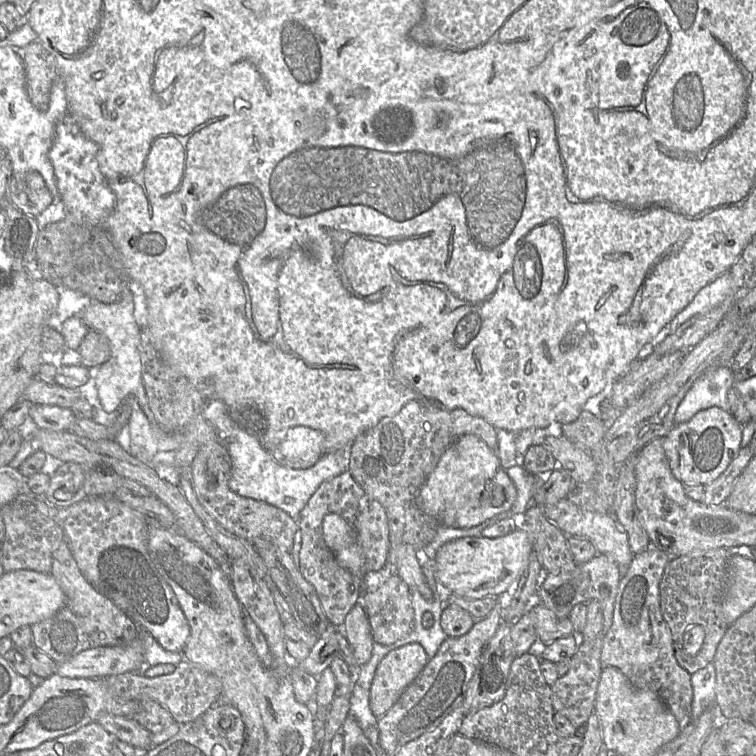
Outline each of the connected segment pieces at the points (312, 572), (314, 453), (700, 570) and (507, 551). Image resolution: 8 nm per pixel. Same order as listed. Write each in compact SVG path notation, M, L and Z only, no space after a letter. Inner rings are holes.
M348 470L324 481L300 512L291 550L294 563L315 589L330 624L342 627L346 616L361 596L363 579L342 568L325 544L322 522L329 513L341 516L356 532L367 572L381 570L388 562L389 527L384 507L365 493Z
M296 426L289 429L270 454L289 468L307 469L314 466L326 452L325 437L320 431L307 426Z
M718 548L671 558L659 584L660 609L672 634L675 658L691 675L713 661L718 644L729 628L721 620L721 602L730 556L728 549ZM690 626L702 626L705 632L702 647L695 656L688 655L683 646L683 635Z
M523 527L502 537L459 538L438 549L434 559L435 578L460 597L478 599L505 596L518 583L532 552L531 538Z

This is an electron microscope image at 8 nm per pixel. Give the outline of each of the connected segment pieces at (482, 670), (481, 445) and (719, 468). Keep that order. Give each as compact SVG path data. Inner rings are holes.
M501 622L495 634L485 647L479 664L473 674L462 703L465 715L495 704L503 699L506 692L509 669L513 659L517 656L512 638L512 623Z
M465 434L454 441L442 454L435 469L421 486L417 506L436 518L442 526L471 528L511 509L517 497L513 481L502 468L498 456L477 435Z
M712 407L695 414L688 422L675 425L663 438L663 448L673 476L682 484L706 486L717 479L741 449L741 425L727 411Z

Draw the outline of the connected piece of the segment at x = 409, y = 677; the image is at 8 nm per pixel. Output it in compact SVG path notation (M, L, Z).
M410 643L390 651L379 663L370 688L372 713L382 717L396 703L405 688L428 662L419 643Z

